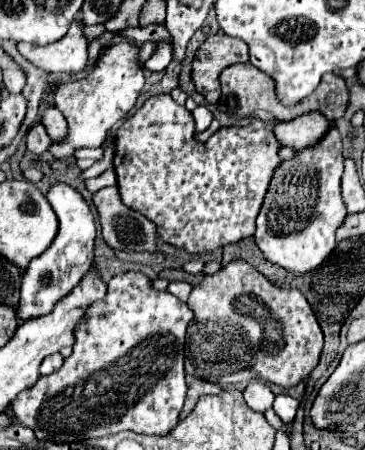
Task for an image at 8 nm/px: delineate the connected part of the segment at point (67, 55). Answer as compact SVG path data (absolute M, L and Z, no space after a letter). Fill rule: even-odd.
M74 20L68 34L58 42L48 46L36 46L30 42L20 42L18 50L38 68L44 68L54 74L80 72L88 64L88 38L82 32L84 22Z

